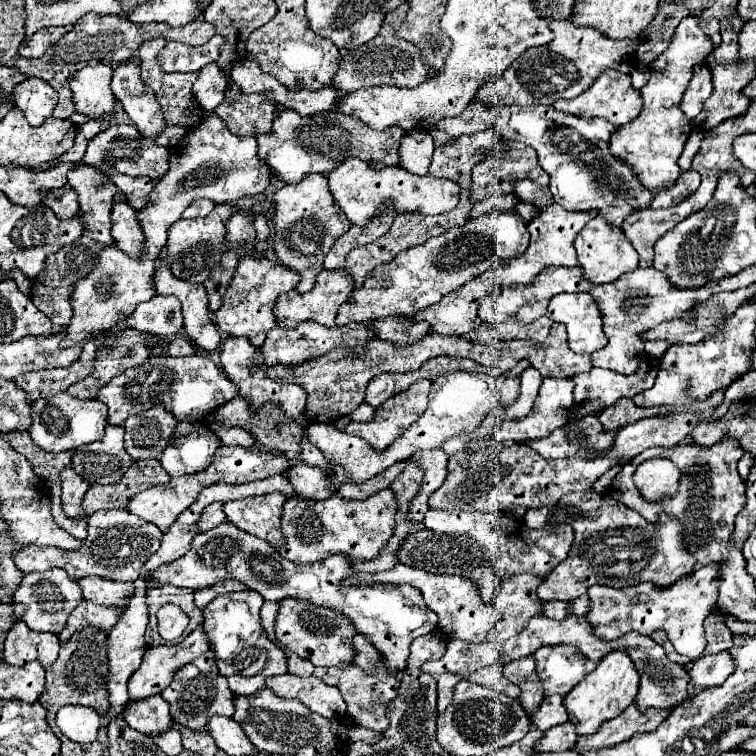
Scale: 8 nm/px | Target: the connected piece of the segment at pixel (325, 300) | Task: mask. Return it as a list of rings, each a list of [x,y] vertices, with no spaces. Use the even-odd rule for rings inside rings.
[[[336,269],[336,271],[322,271],[316,279],[316,285],[310,293],[304,293],[300,295],[298,291],[288,291],[284,295],[278,297],[278,303],[276,303],[276,321],[278,325],[284,325],[284,327],[296,327],[300,321],[316,321],[320,325],[326,325],[326,327],[334,327],[334,317],[340,309],[342,303],[348,301],[350,293],[354,289],[354,283],[352,283],[352,277],[344,271],[344,269]]]

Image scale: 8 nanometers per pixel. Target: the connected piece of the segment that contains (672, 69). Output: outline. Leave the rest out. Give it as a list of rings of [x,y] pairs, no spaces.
[[[700,17],[682,19],[680,25],[676,27],[676,33],[668,49],[650,65],[652,75],[648,83],[642,87],[644,99],[642,113],[634,121],[618,127],[616,133],[610,137],[610,151],[614,153],[614,157],[630,163],[634,173],[652,193],[656,193],[660,187],[674,185],[674,181],[680,175],[680,167],[676,161],[694,125],[686,119],[686,115],[680,111],[678,105],[692,77],[694,65],[704,61],[712,51],[714,51],[712,39],[702,31]]]

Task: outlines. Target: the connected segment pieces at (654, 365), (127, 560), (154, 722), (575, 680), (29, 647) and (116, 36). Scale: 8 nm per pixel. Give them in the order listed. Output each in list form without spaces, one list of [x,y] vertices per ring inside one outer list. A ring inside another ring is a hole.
[[[658,359],[642,361],[634,375],[620,375],[620,373],[614,373],[614,371],[608,371],[608,369],[598,369],[598,367],[592,367],[586,373],[574,375],[574,381],[576,381],[576,387],[574,387],[574,415],[580,417],[580,415],[588,415],[588,413],[600,413],[604,407],[614,405],[620,397],[634,397],[636,393],[650,389],[656,381],[658,365],[660,365]]]
[[[106,509],[90,515],[88,519],[88,531],[90,535],[84,539],[82,547],[78,551],[60,551],[56,547],[36,547],[36,545],[24,545],[22,549],[16,549],[12,553],[14,565],[22,573],[32,571],[46,571],[52,567],[64,569],[72,579],[82,579],[86,575],[96,575],[110,581],[136,581],[140,575],[140,567],[144,561],[154,555],[160,547],[162,531],[138,519],[136,515],[130,515],[124,509]]]
[[[160,695],[148,697],[144,701],[130,701],[124,707],[124,717],[130,727],[150,737],[156,737],[174,725],[168,713],[168,703]]]
[[[566,645],[540,647],[534,653],[534,659],[544,687],[544,697],[570,693],[596,667],[596,663],[580,655],[578,649]]]
[[[18,621],[12,625],[4,641],[4,661],[12,667],[20,663],[40,661],[42,667],[50,667],[58,657],[60,641],[54,633],[36,633],[26,623]]]
[[[88,13],[86,17],[82,17],[72,31],[68,31],[56,45],[52,45],[44,57],[40,59],[26,59],[26,57],[18,57],[14,67],[20,69],[26,77],[40,77],[44,79],[46,83],[50,83],[58,95],[60,95],[60,101],[58,101],[58,107],[54,111],[54,117],[58,119],[68,119],[76,107],[72,103],[72,91],[70,87],[66,85],[70,73],[74,73],[76,69],[84,67],[84,65],[96,65],[96,63],[110,63],[110,65],[116,65],[116,63],[124,63],[128,61],[130,57],[134,57],[134,53],[140,49],[140,45],[148,39],[154,39],[154,37],[164,37],[166,41],[172,39],[172,41],[182,41],[190,47],[200,47],[204,45],[206,41],[210,41],[214,35],[214,25],[206,23],[204,19],[200,21],[192,21],[184,27],[170,27],[166,23],[146,23],[146,25],[138,25],[138,23],[132,23],[130,19],[122,17],[122,15],[96,15],[96,13]]]

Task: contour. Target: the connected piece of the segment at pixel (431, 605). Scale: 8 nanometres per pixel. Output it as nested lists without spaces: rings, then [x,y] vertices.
[[[398,563],[394,569],[384,571],[384,573],[374,573],[374,575],[360,573],[358,575],[358,585],[364,585],[364,583],[366,585],[368,583],[390,583],[390,585],[408,583],[408,585],[414,585],[416,589],[422,591],[428,609],[432,609],[438,615],[438,628],[442,629],[448,637],[464,639],[464,641],[470,641],[470,643],[482,643],[486,633],[500,619],[500,611],[490,607],[490,605],[486,605],[480,599],[476,585],[472,581],[466,581],[464,577],[456,577],[456,575],[430,575],[430,573],[422,571],[422,569],[414,569],[410,565]]]

